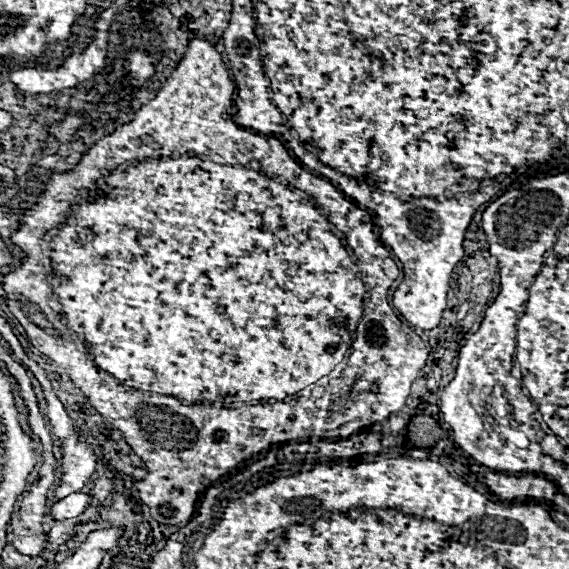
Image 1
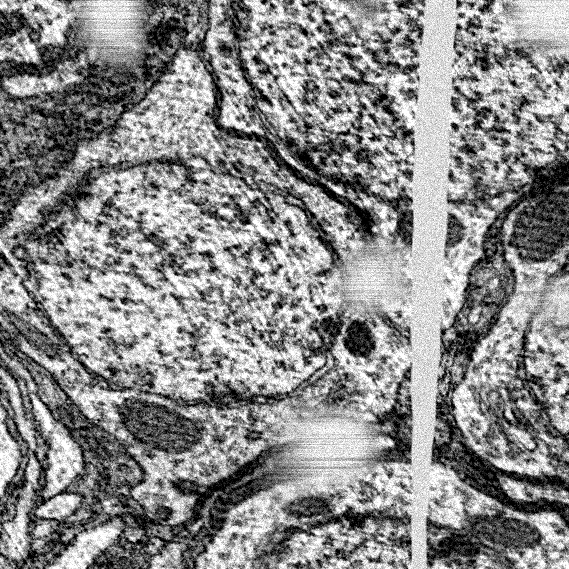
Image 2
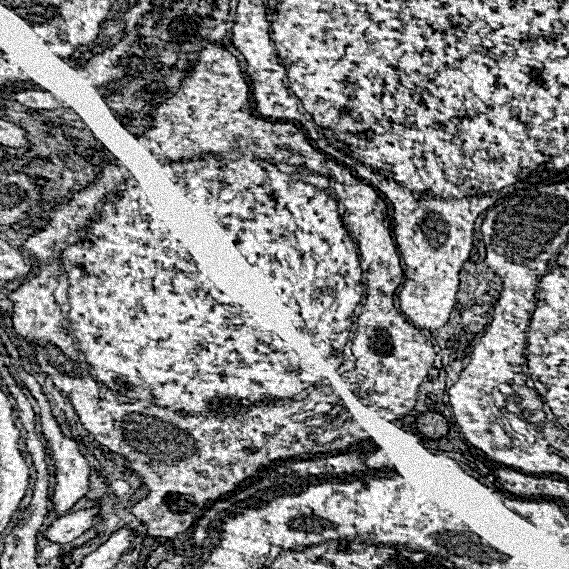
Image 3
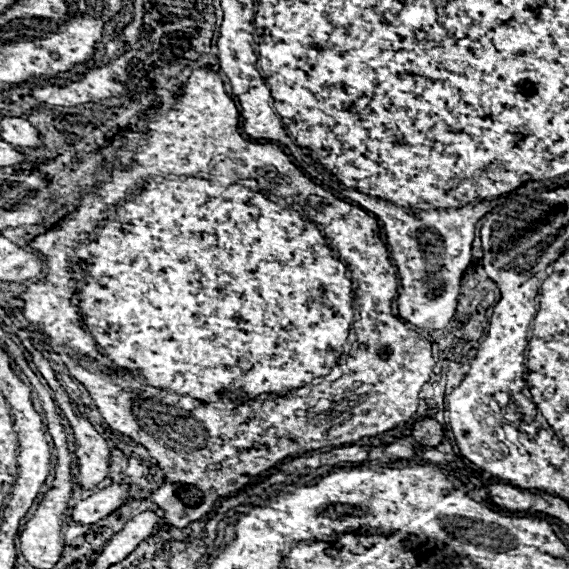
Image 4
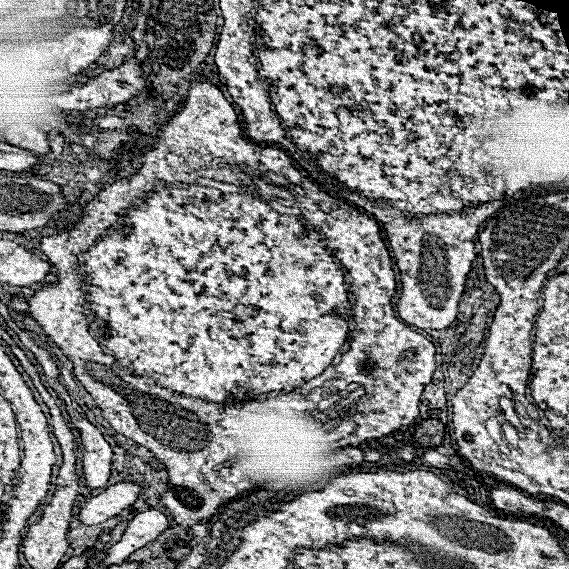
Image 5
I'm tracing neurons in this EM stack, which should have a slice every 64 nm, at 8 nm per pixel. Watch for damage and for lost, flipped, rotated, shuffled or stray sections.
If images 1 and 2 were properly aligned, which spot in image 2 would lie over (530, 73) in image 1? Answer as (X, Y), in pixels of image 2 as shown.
(539, 73)

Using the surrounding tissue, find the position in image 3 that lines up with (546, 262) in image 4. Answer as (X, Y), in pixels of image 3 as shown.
(548, 260)

